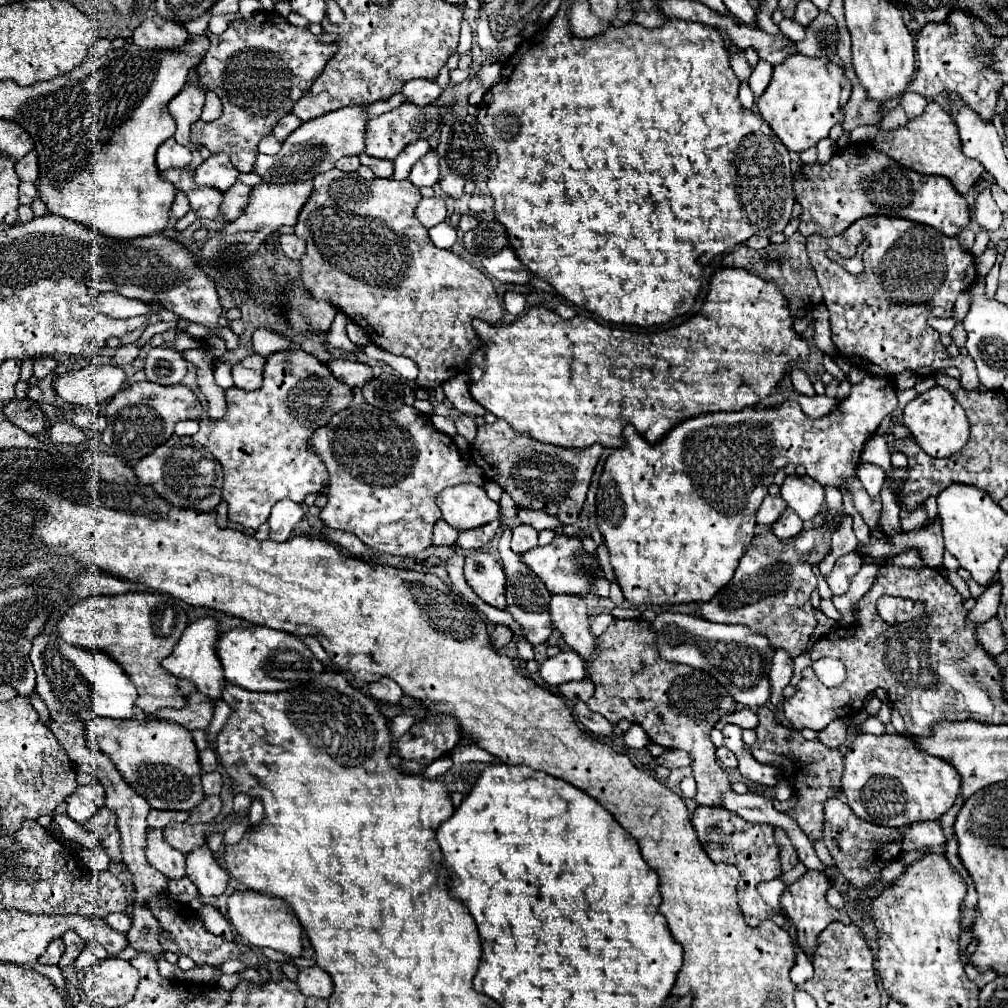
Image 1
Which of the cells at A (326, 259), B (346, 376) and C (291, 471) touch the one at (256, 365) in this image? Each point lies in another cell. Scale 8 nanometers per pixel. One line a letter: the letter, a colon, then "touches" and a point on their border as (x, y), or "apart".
A: apart
B: apart
C: touches (262, 380)

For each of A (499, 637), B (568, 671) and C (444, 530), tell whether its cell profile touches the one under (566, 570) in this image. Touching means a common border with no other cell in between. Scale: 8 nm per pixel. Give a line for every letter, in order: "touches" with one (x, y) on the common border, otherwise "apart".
A: apart
B: apart
C: apart

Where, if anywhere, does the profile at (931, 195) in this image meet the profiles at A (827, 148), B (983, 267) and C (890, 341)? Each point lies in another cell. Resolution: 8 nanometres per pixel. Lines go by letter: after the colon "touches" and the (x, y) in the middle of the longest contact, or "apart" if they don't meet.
A: touches (829, 158)
B: apart
C: touches (885, 215)

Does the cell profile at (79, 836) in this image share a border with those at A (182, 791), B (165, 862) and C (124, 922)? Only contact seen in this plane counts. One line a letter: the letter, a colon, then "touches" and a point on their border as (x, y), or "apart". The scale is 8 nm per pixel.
A: apart
B: apart
C: apart

